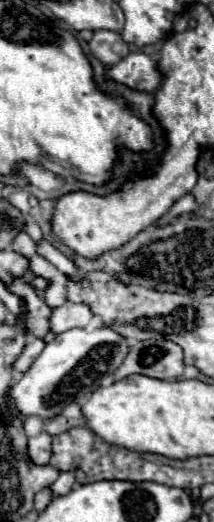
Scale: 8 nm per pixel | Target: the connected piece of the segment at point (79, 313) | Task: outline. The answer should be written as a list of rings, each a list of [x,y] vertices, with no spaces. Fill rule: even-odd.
[[[66,302],[58,308],[54,308],[54,314],[52,314],[52,322],[50,322],[50,328],[54,334],[60,334],[60,332],[66,332],[70,328],[84,328],[90,324],[92,320],[92,312],[88,306],[84,304],[74,304],[74,302]]]

